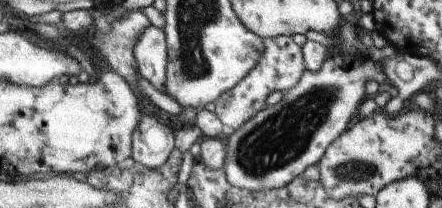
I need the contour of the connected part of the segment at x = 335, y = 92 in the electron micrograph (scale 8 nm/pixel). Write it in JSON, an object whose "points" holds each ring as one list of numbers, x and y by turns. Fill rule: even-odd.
{"points":[[342,17,338,31,332,36,332,47,326,50,328,55,322,63,322,69,305,70,300,75,296,87,282,92,282,99,276,105,260,109,242,127,225,135,223,168,225,179,231,187,254,192,279,190,280,187,288,185,292,179,301,176,308,167,314,166,320,157,324,157,324,151,330,147,330,143,334,143,342,131,346,131,348,121,356,113,358,105,367,98,364,92,366,81,376,81,382,87,386,75,380,71,382,69,380,61,397,55,398,51,388,44,382,49,373,47,366,49,356,37,360,34,357,25,351,25,344,18]]}

